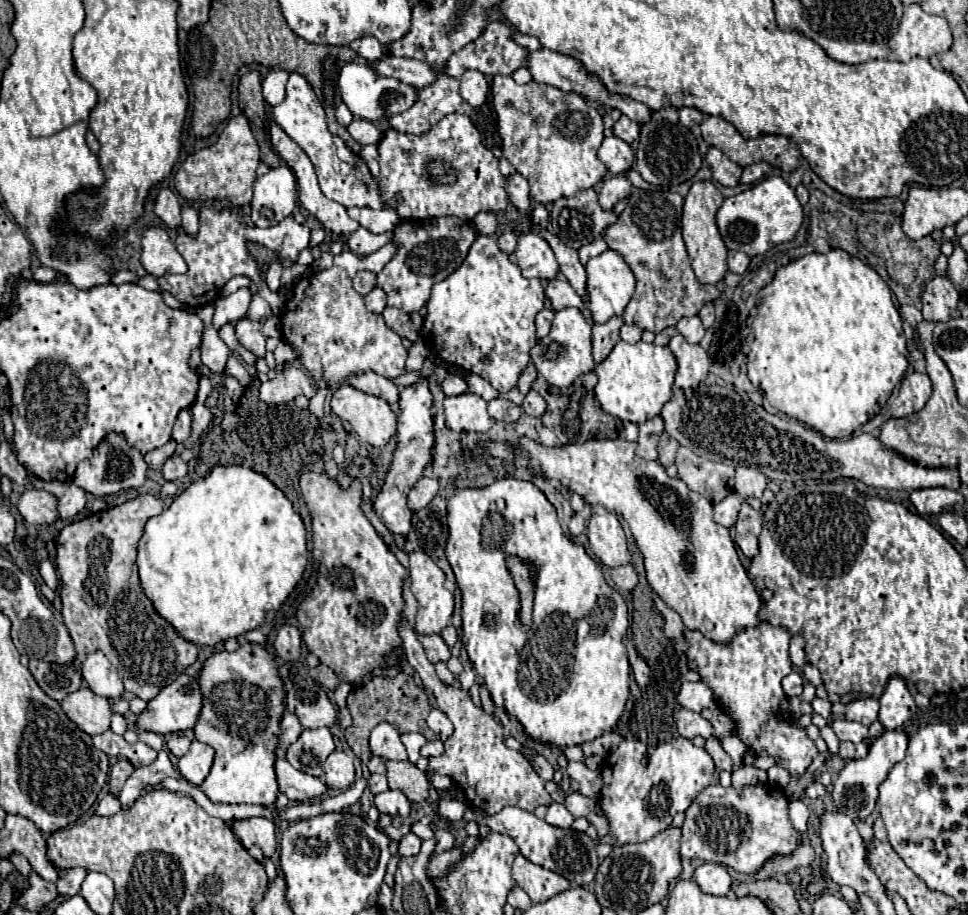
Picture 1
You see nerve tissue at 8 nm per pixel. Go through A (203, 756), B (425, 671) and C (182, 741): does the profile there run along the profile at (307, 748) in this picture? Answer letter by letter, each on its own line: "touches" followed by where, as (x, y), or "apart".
A: apart
B: apart
C: apart

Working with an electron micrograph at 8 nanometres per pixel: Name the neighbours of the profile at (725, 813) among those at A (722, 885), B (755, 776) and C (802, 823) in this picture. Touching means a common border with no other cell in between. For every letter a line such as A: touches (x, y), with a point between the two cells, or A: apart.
A: touches (716, 863)
B: touches (748, 785)
C: touches (792, 822)

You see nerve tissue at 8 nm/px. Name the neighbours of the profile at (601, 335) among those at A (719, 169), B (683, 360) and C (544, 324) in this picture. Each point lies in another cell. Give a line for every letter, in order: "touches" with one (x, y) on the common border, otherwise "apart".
A: apart
B: apart
C: apart

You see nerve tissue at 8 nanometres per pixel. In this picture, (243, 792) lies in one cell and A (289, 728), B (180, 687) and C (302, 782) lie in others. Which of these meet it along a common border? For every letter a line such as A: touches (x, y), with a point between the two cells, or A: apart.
A: touches (279, 726)
B: touches (202, 700)
C: touches (275, 772)

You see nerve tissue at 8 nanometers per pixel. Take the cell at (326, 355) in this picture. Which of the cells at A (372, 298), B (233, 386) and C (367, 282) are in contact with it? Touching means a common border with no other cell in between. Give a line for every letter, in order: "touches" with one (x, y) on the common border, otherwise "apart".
A: touches (367, 309)
B: apart
C: touches (351, 280)

